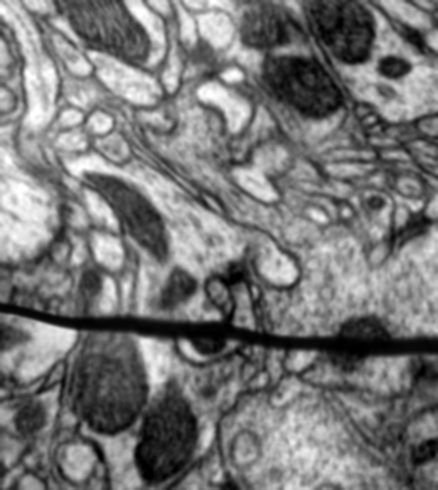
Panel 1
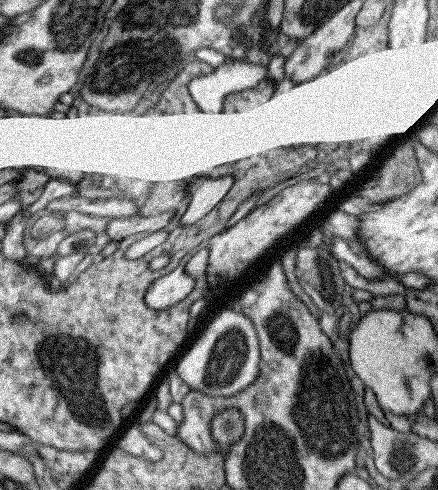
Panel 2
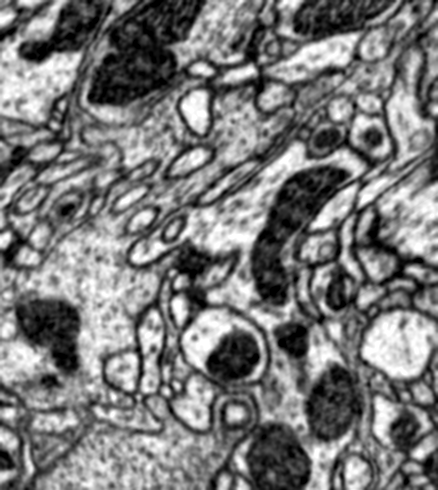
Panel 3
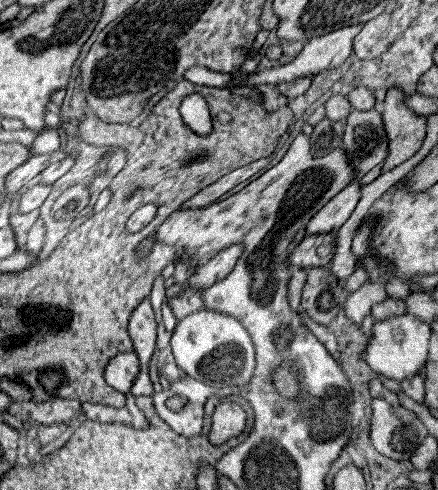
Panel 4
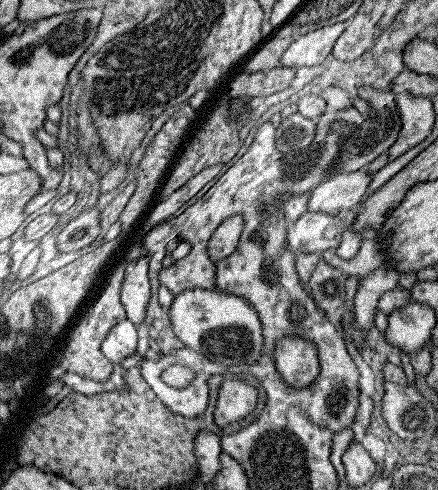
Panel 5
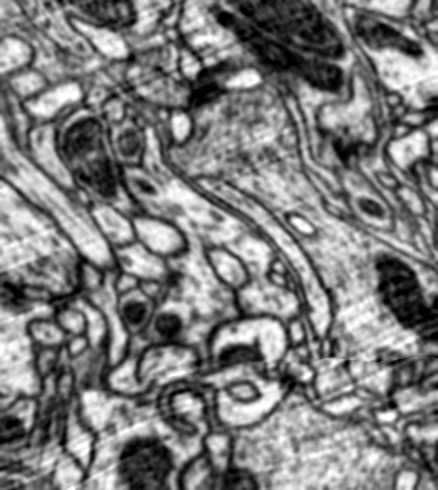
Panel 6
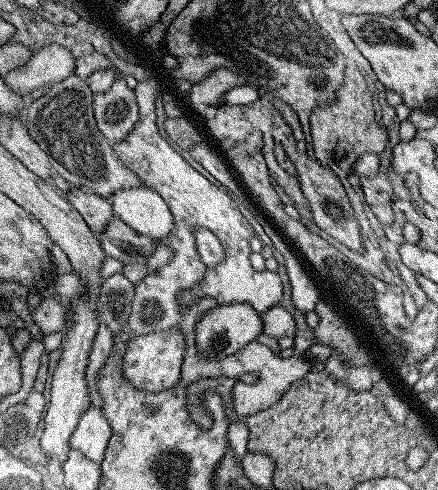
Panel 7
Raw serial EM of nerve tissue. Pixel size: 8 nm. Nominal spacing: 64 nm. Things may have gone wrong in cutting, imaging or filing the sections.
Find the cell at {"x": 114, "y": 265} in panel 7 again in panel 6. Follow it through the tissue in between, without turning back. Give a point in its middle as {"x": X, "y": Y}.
{"x": 125, "y": 283}

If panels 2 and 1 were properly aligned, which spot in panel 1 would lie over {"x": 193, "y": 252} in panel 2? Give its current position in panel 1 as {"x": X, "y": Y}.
{"x": 262, "y": 234}

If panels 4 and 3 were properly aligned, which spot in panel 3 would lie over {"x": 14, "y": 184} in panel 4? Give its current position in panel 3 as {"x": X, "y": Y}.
{"x": 13, "y": 187}

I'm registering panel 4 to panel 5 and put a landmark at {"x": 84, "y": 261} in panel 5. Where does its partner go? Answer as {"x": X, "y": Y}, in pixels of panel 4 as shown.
{"x": 80, "y": 234}

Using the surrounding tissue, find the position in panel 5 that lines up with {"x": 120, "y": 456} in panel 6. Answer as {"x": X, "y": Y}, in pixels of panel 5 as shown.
{"x": 300, "y": 456}

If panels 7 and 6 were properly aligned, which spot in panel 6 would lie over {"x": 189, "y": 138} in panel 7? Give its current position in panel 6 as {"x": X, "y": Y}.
{"x": 195, "y": 168}

